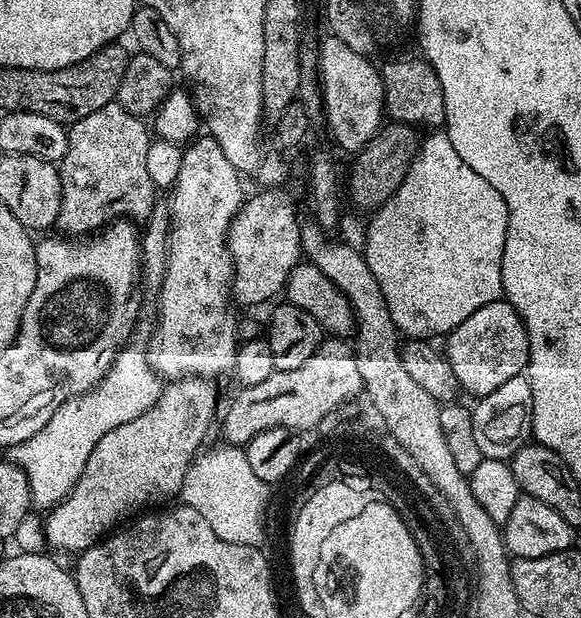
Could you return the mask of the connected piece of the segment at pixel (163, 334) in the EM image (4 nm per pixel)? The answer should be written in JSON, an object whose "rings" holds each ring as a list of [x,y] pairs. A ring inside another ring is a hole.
{"rings":[[[209,135],[196,136],[182,154],[180,171],[169,189],[171,226],[167,264],[157,288],[159,318],[151,342],[145,345],[152,371],[168,382],[181,377],[215,379],[218,373],[230,374],[237,348],[237,321],[235,325],[229,300],[233,270],[227,253],[227,232],[245,200],[241,174]]]}

